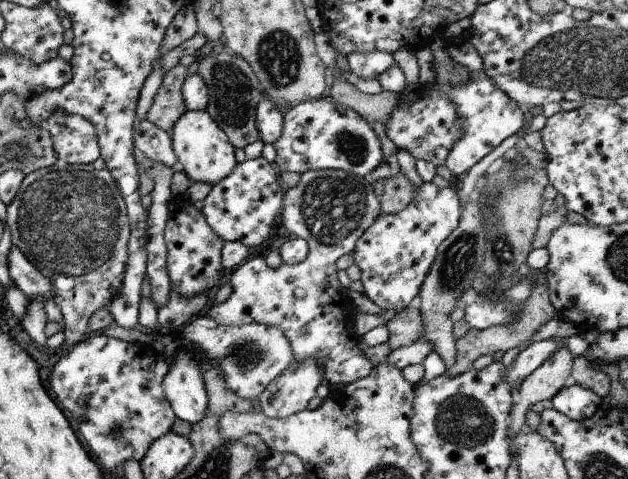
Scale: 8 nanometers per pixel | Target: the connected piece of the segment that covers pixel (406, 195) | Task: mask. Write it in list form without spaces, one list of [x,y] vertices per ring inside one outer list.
[[[404,173],[385,180],[384,193],[380,196],[381,212],[389,215],[404,210],[415,196],[415,187]]]

